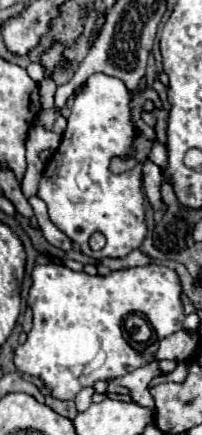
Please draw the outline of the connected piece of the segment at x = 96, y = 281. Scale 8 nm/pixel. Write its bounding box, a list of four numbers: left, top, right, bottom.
[16,264,184,400]

